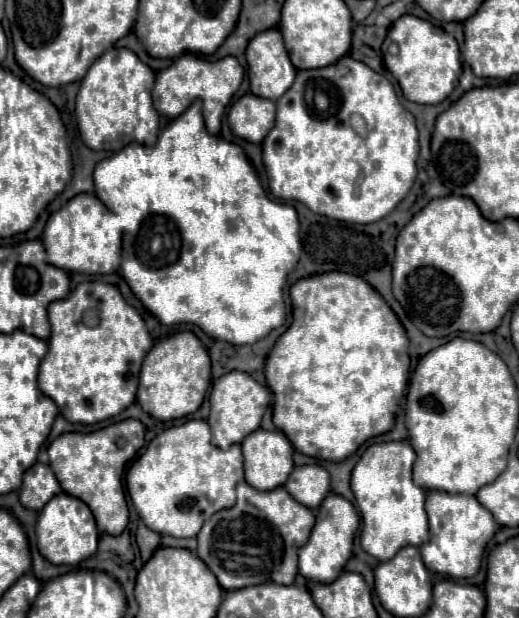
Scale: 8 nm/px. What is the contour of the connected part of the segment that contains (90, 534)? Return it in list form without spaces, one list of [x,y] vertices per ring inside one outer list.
[[[64,493],[52,497],[38,517],[36,545],[42,557],[48,559],[52,565],[76,565],[94,555],[98,545],[98,529],[88,505]]]

